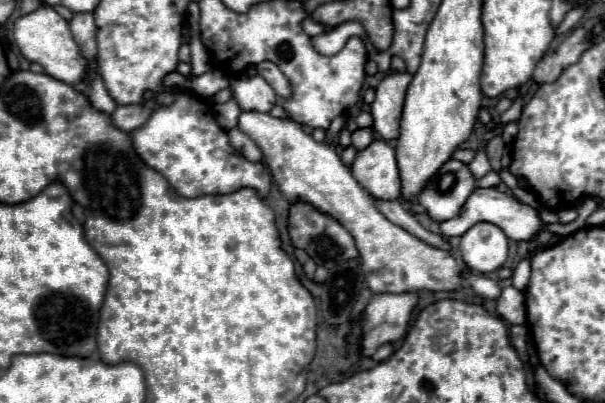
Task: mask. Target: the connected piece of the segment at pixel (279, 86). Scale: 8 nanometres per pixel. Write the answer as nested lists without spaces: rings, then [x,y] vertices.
[[[259,62],[259,64],[255,64],[255,70],[257,70],[259,76],[263,76],[273,86],[273,90],[277,92],[277,96],[287,98],[291,94],[287,78],[281,74],[281,70],[273,62]]]

